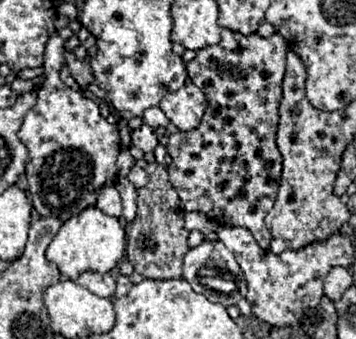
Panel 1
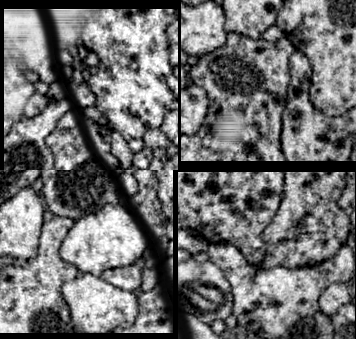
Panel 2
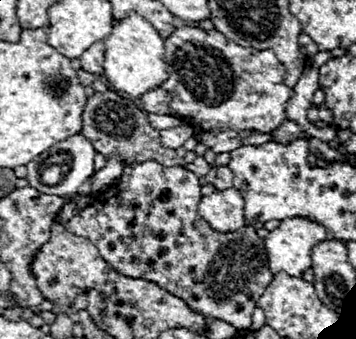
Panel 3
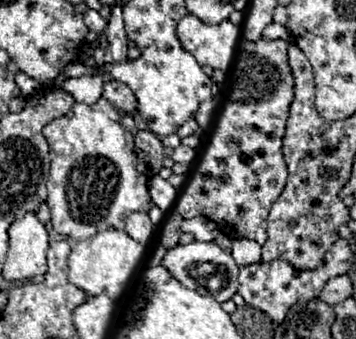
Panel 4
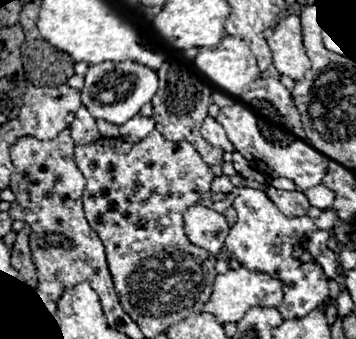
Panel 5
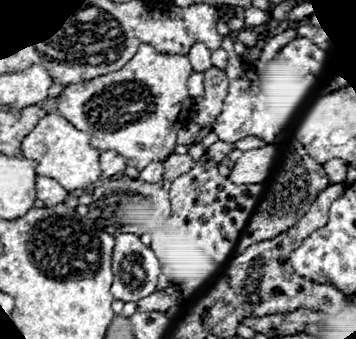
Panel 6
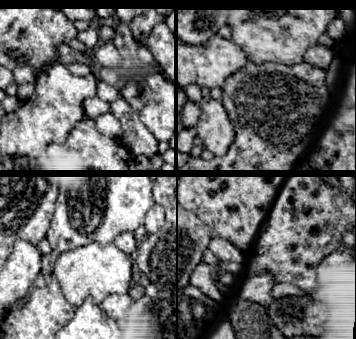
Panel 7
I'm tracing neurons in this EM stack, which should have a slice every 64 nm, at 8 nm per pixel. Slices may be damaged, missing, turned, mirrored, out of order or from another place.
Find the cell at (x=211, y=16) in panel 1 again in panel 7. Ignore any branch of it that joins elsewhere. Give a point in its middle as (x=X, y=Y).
(x=206, y=66)

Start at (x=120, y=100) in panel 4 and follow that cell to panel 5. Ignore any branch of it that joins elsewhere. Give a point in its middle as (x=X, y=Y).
(x=293, y=204)

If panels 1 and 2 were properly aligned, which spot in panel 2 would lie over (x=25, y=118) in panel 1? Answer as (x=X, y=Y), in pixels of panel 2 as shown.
(x=56, y=127)

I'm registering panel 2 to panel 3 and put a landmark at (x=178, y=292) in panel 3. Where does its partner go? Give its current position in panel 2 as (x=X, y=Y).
(x=281, y=117)

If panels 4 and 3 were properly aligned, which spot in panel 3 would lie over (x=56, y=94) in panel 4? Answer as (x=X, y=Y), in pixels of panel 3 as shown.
(x=302, y=81)

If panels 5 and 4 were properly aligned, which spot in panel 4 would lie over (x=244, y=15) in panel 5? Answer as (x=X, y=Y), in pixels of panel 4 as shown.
(x=59, y=304)

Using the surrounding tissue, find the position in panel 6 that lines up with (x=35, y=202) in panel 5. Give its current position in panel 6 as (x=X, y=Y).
(x=211, y=311)

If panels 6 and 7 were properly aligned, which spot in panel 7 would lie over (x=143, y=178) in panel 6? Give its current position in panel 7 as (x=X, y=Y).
(x=154, y=222)

